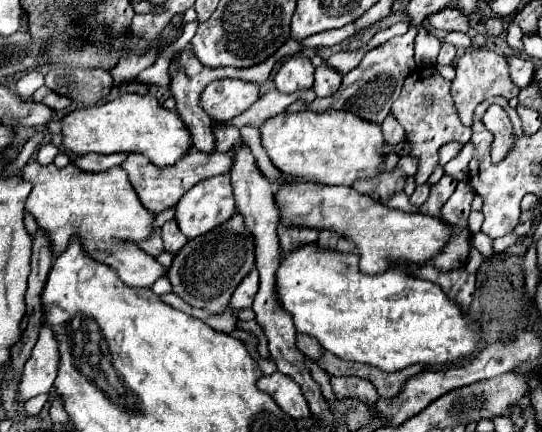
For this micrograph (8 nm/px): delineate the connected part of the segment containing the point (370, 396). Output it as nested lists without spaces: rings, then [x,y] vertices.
[[[329,376],[331,378],[331,388],[335,392],[337,398],[345,398],[345,396],[355,396],[363,402],[369,402],[369,404],[375,404],[377,402],[377,392],[375,388],[371,386],[369,380],[365,378],[337,378],[337,376]]]

